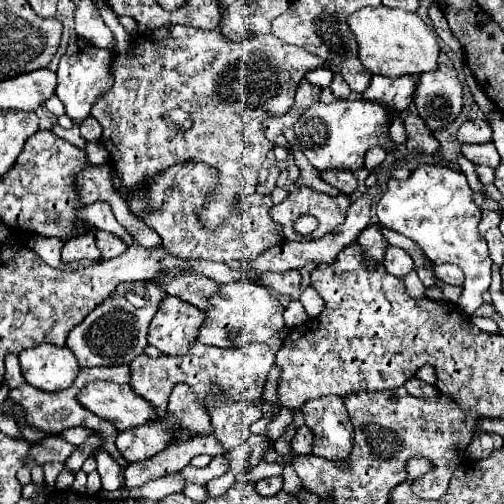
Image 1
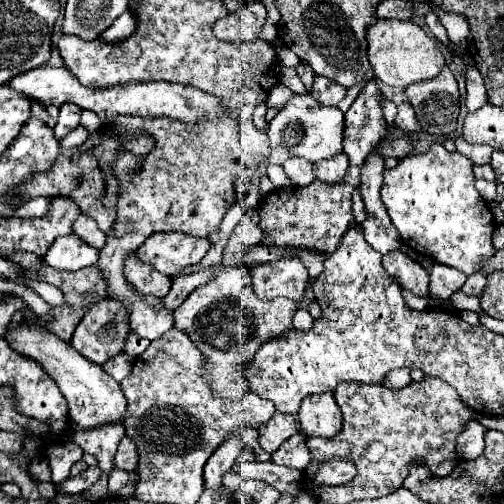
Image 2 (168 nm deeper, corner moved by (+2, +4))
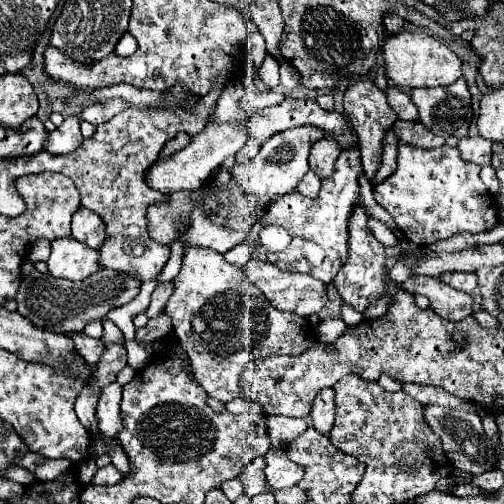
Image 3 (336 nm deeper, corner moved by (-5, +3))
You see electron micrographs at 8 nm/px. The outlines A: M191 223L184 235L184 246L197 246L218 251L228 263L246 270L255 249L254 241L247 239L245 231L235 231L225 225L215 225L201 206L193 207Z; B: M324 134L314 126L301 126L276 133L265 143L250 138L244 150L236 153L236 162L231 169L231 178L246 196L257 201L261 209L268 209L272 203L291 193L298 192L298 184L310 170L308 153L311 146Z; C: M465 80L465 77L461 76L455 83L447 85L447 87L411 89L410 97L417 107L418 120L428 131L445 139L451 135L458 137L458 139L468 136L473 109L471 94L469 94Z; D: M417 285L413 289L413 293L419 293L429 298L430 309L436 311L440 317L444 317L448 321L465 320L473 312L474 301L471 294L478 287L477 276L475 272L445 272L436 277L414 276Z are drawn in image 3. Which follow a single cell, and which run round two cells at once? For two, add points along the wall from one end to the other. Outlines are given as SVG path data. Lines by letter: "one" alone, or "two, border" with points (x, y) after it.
A: two, border (247, 239), (242, 240), (223, 253)
B: two, border (262, 144), (252, 158), (236, 161)
C: one
D: two, border (437, 278), (455, 289), (463, 290), (470, 294)

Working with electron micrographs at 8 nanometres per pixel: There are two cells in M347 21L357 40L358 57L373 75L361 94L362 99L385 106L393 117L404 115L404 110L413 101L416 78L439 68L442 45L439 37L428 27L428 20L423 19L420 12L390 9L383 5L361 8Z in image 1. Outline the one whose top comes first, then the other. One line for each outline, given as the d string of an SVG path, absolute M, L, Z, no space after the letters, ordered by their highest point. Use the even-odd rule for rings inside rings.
M380 5L361 8L349 16L347 21L357 40L358 57L372 75L390 79L417 78L422 73L438 70L442 43L420 12L390 9Z
M373 75L370 84L361 94L362 99L385 106L393 117L402 116L413 101L415 83L415 77L390 79Z

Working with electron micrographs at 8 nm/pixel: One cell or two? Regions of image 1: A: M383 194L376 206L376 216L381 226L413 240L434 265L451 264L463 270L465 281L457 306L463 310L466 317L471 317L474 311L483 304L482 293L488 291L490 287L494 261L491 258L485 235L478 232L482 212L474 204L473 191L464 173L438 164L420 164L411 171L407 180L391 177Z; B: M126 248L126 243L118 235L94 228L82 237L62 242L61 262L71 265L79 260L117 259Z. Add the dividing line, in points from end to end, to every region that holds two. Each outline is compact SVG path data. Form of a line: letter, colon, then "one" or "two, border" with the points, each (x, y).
A: one
B: two, border (91, 230), (94, 244), (101, 258)

